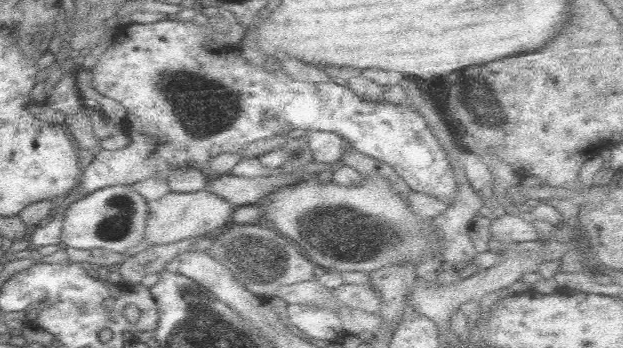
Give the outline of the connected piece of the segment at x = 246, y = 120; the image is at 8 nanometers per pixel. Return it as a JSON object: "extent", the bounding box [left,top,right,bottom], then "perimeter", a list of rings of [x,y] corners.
{"extent":[29,18,459,249],"perimeter":[[[165,18],[150,24],[127,23],[114,30],[107,49],[90,72],[93,74],[94,89],[101,97],[116,100],[127,110],[126,116],[121,119],[125,123],[130,142],[117,151],[97,153],[91,164],[85,167],[77,191],[65,196],[60,212],[54,215],[51,221],[46,220],[29,232],[31,245],[37,245],[37,249],[42,249],[43,245],[60,245],[63,219],[69,205],[79,201],[81,197],[95,193],[98,189],[112,185],[131,186],[151,176],[166,179],[169,172],[181,167],[193,167],[211,179],[218,175],[208,169],[208,162],[212,158],[222,153],[237,155],[242,153],[248,144],[259,139],[281,139],[295,129],[336,133],[344,139],[347,147],[378,161],[389,163],[412,191],[427,193],[447,205],[455,201],[459,185],[455,169],[446,149],[437,141],[419,113],[405,105],[369,103],[357,97],[349,87],[337,85],[333,81],[293,81],[283,71],[267,71],[265,67],[249,65],[245,59],[237,59],[237,55],[241,55],[239,47],[217,43],[206,26],[197,25],[193,20],[176,21]]]}

